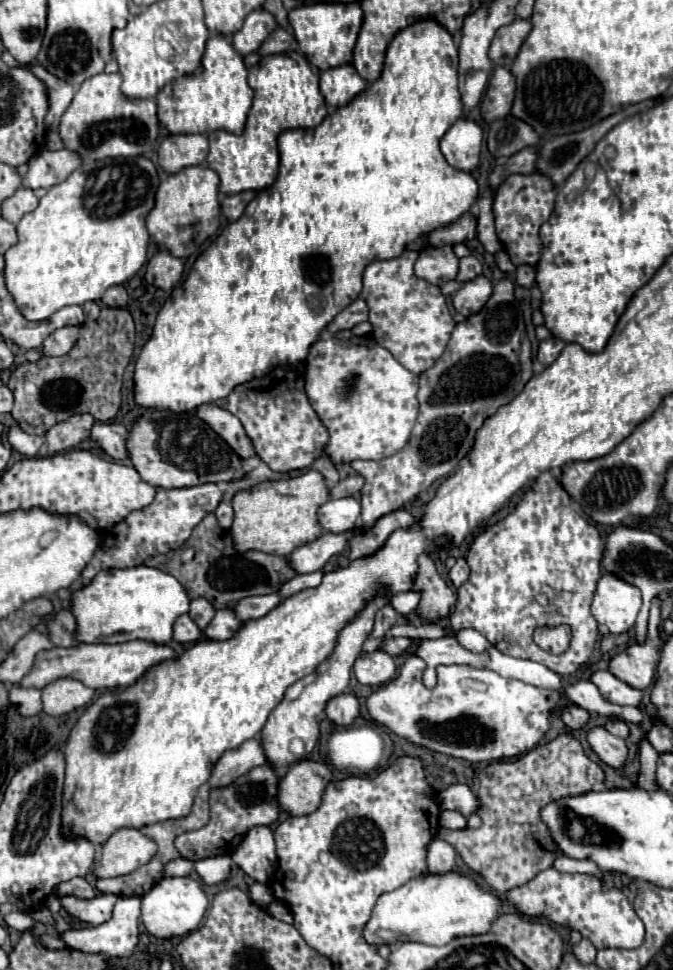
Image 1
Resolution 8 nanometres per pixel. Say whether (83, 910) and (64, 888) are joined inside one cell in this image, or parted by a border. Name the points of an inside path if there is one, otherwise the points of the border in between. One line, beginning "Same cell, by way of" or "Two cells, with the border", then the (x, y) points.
Two cells, with the border (58, 896), (75, 895), (75, 897), (80, 897), (81, 899), (93, 900), (96, 897), (98, 897), (99, 893)

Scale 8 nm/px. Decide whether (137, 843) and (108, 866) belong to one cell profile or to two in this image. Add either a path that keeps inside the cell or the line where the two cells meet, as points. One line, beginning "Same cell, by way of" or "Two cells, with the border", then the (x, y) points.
Same cell, by way of (119, 851)

